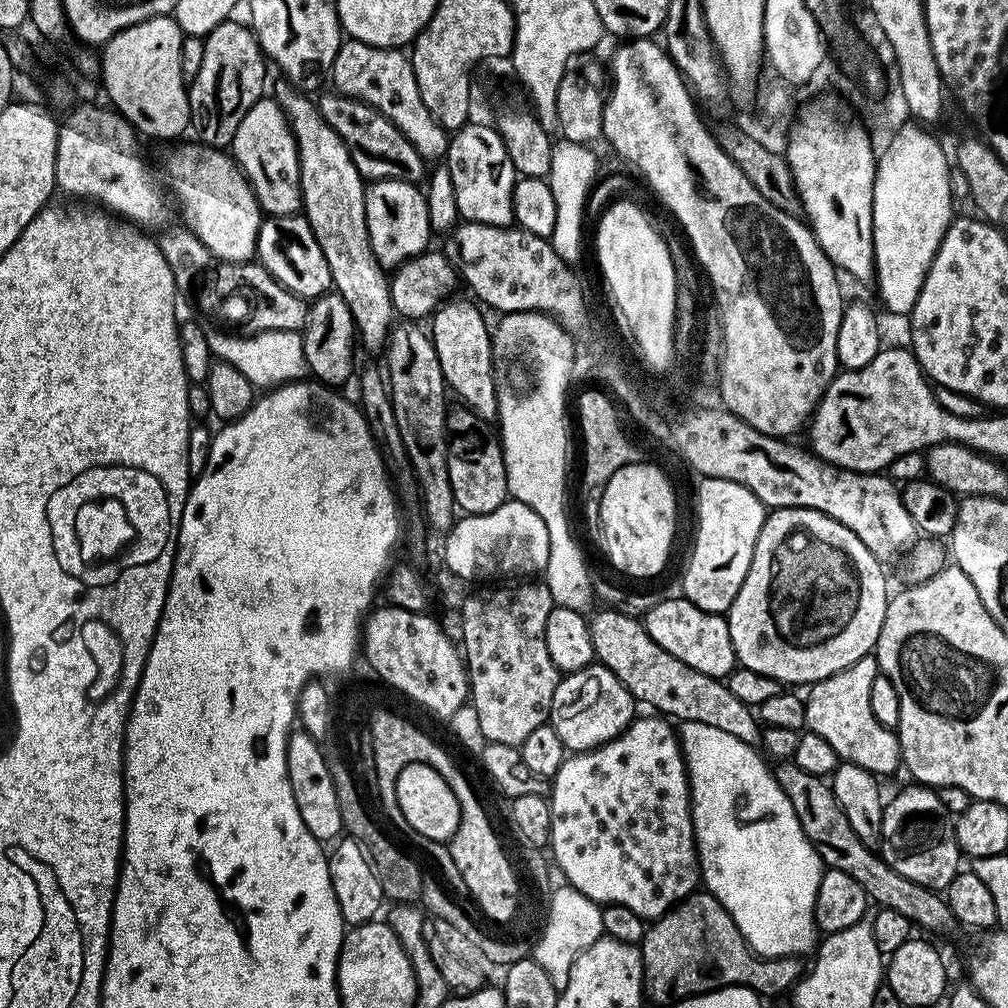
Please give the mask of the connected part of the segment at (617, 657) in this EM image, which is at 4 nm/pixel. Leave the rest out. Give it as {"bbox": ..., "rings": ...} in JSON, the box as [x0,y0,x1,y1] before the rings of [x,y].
{"bbox":[588,606,762,744],"rings":[[[607,606],[601,609],[588,620],[595,659],[616,675],[635,700],[641,705],[649,704],[652,707],[649,709],[673,721],[706,722],[706,726],[726,730],[726,734],[734,734],[734,738],[742,738],[747,744],[761,743],[762,725],[757,713],[749,704],[741,702],[723,679],[702,674],[702,670],[694,670],[694,666],[686,666],[674,654],[662,650],[637,617],[615,612]]]}

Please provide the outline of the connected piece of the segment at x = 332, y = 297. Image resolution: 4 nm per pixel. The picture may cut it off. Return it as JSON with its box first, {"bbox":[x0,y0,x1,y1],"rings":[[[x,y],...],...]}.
{"bbox":[302,290,358,386],"rings":[[[329,290],[311,301],[308,320],[304,323],[302,335],[307,371],[319,383],[340,386],[336,384],[346,383],[351,376],[353,379],[352,347],[357,347],[358,344],[356,324],[352,321],[350,306],[346,306],[346,302],[340,297],[339,292]]]}

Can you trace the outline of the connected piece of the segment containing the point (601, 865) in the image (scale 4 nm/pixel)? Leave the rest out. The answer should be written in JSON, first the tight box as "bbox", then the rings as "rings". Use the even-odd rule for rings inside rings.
{"bbox":[550,714,701,922],"rings":[[[656,714],[648,715],[652,716],[641,715],[633,720],[631,726],[617,740],[606,742],[600,748],[595,748],[589,752],[569,755],[556,775],[551,777],[552,839],[550,841],[550,856],[555,867],[560,867],[561,874],[565,876],[563,879],[566,884],[574,890],[580,891],[586,898],[592,899],[594,903],[601,906],[626,907],[627,910],[632,910],[634,914],[643,917],[645,921],[651,922],[659,920],[665,912],[675,908],[680,901],[688,899],[693,892],[697,891],[701,878],[700,855],[696,853],[696,835],[692,829],[692,792],[688,788],[688,767],[684,765],[680,738],[677,729],[667,719]]]}

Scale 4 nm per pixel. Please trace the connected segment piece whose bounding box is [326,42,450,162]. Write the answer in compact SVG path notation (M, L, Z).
M351 42L341 43L338 54L328 71L326 88L334 92L339 101L347 102L349 105L370 110L378 118L382 118L418 154L422 159L429 162L447 161L450 147L450 136L430 118L426 106L418 98L412 81L412 69L409 61L404 60L399 51L385 50L383 48L367 48L361 44Z

